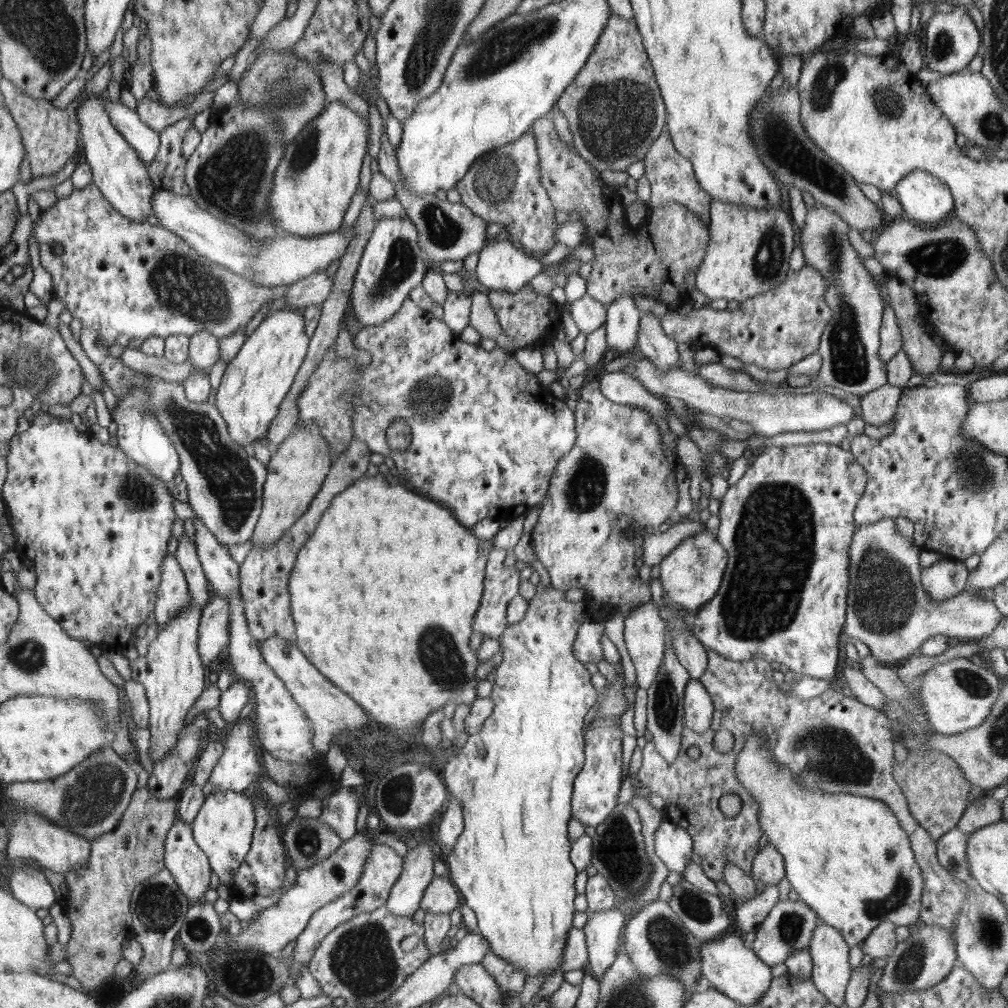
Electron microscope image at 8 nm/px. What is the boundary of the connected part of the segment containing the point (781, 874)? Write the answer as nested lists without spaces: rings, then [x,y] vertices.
[[[765,846],[763,850],[759,850],[757,856],[753,858],[749,876],[753,880],[765,882],[765,886],[777,886],[779,880],[785,878],[785,862],[781,852],[777,852],[777,848],[771,848],[771,846]]]

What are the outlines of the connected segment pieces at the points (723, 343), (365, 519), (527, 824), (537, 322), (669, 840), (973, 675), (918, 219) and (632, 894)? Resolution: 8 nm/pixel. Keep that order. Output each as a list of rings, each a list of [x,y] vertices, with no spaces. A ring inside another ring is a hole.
[[[805,264],[799,272],[789,272],[787,278],[773,290],[741,302],[733,312],[697,308],[685,316],[679,316],[673,308],[673,312],[663,316],[659,322],[665,334],[675,342],[691,344],[697,340],[701,344],[711,344],[713,350],[717,350],[721,356],[729,354],[733,358],[739,358],[743,364],[781,370],[817,352],[821,334],[833,314],[823,300],[827,284],[829,282],[823,280],[823,276],[813,266]]]
[[[365,476],[361,480],[357,480],[351,488],[345,488],[345,492],[341,492],[337,496],[337,500],[333,500],[333,504],[329,504],[329,512],[325,512],[325,516],[321,516],[319,524],[317,524],[317,532],[311,534],[311,538],[305,542],[305,546],[297,552],[297,562],[293,566],[293,572],[289,576],[289,598],[291,598],[291,616],[295,620],[295,646],[297,650],[305,656],[305,660],[317,668],[317,672],[327,678],[337,690],[343,690],[357,706],[361,706],[363,712],[367,712],[373,718],[373,724],[377,724],[381,730],[389,732],[387,736],[395,738],[395,742],[407,742],[413,740],[413,736],[417,734],[419,724],[423,724],[423,720],[427,716],[431,716],[433,710],[443,710],[449,702],[451,704],[473,704],[475,700],[475,686],[479,686],[481,682],[475,682],[473,670],[475,670],[475,652],[467,646],[469,642],[469,634],[473,630],[473,616],[479,608],[481,596],[483,596],[483,578],[485,578],[485,564],[487,564],[487,556],[493,550],[493,544],[489,540],[479,540],[475,538],[467,528],[463,528],[461,524],[457,524],[459,520],[455,520],[447,510],[439,508],[437,502],[427,502],[421,496],[411,494],[409,490],[401,488],[401,486],[389,486],[387,480],[381,480],[377,476]],[[365,576],[379,576],[381,584],[377,582],[377,588],[371,590],[381,590],[381,596],[363,596],[365,592]]]
[[[553,586],[537,590],[537,594],[529,600],[525,616],[513,626],[507,624],[505,632],[499,638],[501,640],[501,664],[493,672],[495,682],[493,682],[493,692],[489,694],[491,702],[493,702],[493,710],[491,710],[489,718],[483,720],[477,734],[467,738],[467,742],[459,750],[459,754],[443,766],[443,782],[445,782],[445,786],[449,786],[449,796],[453,796],[455,800],[461,800],[461,808],[463,808],[463,816],[465,816],[465,828],[463,828],[461,836],[457,838],[455,846],[451,846],[451,854],[445,858],[447,878],[453,880],[453,884],[457,884],[457,888],[461,890],[461,896],[465,896],[463,902],[473,910],[473,914],[477,918],[477,930],[479,930],[481,936],[487,938],[491,954],[507,960],[507,964],[513,964],[515,970],[525,972],[527,978],[533,976],[533,974],[539,974],[539,972],[545,972],[545,974],[547,972],[553,974],[553,970],[561,972],[567,932],[573,928],[573,912],[575,912],[573,902],[575,902],[575,896],[577,896],[577,890],[575,890],[577,868],[571,864],[571,858],[569,858],[571,840],[567,836],[567,824],[571,820],[573,780],[579,776],[579,772],[585,764],[585,736],[583,736],[585,724],[583,724],[583,720],[585,720],[587,712],[593,708],[593,704],[599,696],[599,692],[595,692],[593,686],[591,686],[589,672],[571,654],[575,634],[577,634],[579,626],[583,624],[583,620],[587,620],[587,618],[589,616],[587,616],[585,600],[573,604],[565,598],[563,590],[557,590]]]
[[[531,282],[525,284],[519,292],[515,294],[507,294],[507,292],[491,292],[487,290],[487,298],[489,298],[489,306],[493,308],[497,322],[503,330],[505,336],[509,336],[515,344],[515,350],[533,350],[537,348],[543,340],[551,342],[551,338],[555,336],[555,332],[559,330],[561,322],[561,306],[555,306],[549,296],[541,296],[535,294],[531,288]]]
[[[667,818],[661,820],[661,826],[655,832],[655,852],[659,856],[659,860],[665,862],[665,866],[669,868],[669,872],[685,872],[685,868],[691,862],[691,854],[693,854],[693,840],[691,836],[671,824]]]
[[[955,658],[945,664],[937,664],[919,678],[919,700],[927,714],[929,726],[935,734],[955,736],[965,730],[977,728],[991,712],[999,692],[999,676],[989,668],[979,668],[965,658]]]
[[[909,172],[893,188],[893,196],[901,206],[901,218],[919,226],[939,226],[953,212],[953,196],[949,188],[927,172]]]
[[[617,804],[613,812],[597,826],[597,834],[591,838],[591,844],[595,850],[595,860],[591,860],[591,864],[615,892],[615,902],[625,904],[627,900],[637,898],[651,876],[651,862],[645,854],[643,826],[637,810],[631,804]]]

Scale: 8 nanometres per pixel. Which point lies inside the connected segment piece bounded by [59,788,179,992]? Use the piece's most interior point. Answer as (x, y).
(98, 906)

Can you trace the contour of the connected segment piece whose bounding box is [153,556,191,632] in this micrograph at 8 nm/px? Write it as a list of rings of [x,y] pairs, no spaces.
[[[165,556],[161,564],[161,586],[157,590],[157,608],[153,610],[157,630],[161,632],[163,626],[189,604],[189,600],[191,600],[189,584],[177,558]]]

